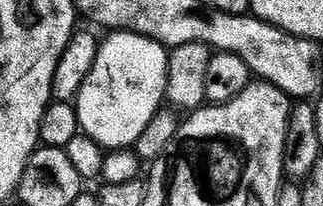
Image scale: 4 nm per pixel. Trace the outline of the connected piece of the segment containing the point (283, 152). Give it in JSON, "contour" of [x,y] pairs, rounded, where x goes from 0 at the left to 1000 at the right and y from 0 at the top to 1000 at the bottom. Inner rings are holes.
{"contour":[[[780,388],[777,408],[721,481],[693,510],[632,505],[625,529],[607,529],[588,553],[582,587],[557,602],[542,675],[635,675],[666,655],[728,655],[759,665],[771,733],[827,723],[820,772],[839,820],[839,850],[882,850],[876,796],[889,767],[889,684],[898,655],[901,563],[907,534],[904,476],[845,422],[827,393]]]}

